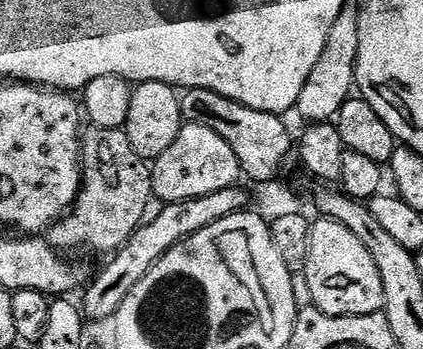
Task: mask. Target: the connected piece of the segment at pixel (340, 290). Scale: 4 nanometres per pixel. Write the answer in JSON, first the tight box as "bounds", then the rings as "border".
{"bounds":[305,219,384,317],"border":[[[319,219],[312,224],[311,254],[308,255],[305,279],[307,289],[311,292],[310,304],[330,317],[369,317],[384,308],[383,284],[377,271],[377,263],[373,263],[373,255],[369,255],[365,243],[361,243],[361,239],[357,239],[357,235],[349,231],[349,227],[336,221]]]}

